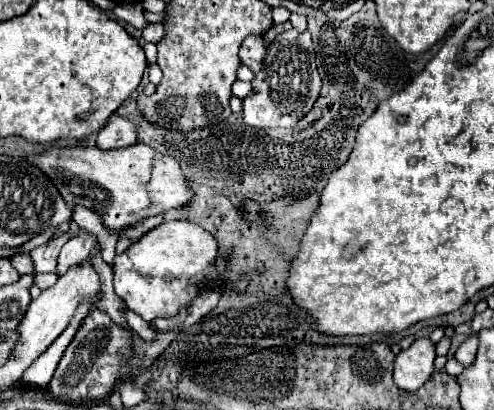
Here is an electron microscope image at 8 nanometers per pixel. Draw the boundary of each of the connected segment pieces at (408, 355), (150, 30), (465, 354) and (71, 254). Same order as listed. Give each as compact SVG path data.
M417 338L407 350L401 350L401 354L395 358L395 384L401 390L409 392L421 388L435 370L435 358L435 344L429 338Z
M149 24L149 26L143 30L143 38L145 38L147 42L153 42L153 44L159 44L165 34L167 34L167 32L165 32L165 26L163 26L163 24Z
M471 336L471 338L467 338L467 340L457 348L455 358L457 358L463 366L471 366L471 364L475 362L475 354L477 354L477 338Z
M81 230L75 238L71 238L57 256L57 276L63 276L63 274L67 274L69 268L83 264L83 260L87 260L87 256L89 256L93 244L97 244L95 236L85 230Z

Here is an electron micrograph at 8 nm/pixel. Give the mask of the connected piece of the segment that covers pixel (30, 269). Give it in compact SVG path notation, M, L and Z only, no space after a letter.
M23 252L23 254L15 254L15 256L11 258L11 264L19 270L19 274L33 274L33 272L35 272L33 260L31 260L31 256L29 256L27 252Z

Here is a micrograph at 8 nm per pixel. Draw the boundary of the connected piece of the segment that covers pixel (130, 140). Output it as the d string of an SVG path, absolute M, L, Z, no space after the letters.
M115 118L113 122L109 122L97 136L97 146L101 150L109 150L109 148L121 148L121 146L131 146L135 144L135 128L131 128L129 120L123 118Z

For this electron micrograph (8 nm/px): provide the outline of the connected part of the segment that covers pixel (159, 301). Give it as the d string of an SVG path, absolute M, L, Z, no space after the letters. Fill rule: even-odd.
M185 220L163 222L161 226L149 230L141 240L131 244L123 254L115 256L115 294L125 302L127 310L139 314L143 320L151 322L155 318L175 316L191 298L195 298L199 284L211 280L211 260L217 256L215 238L201 226Z

